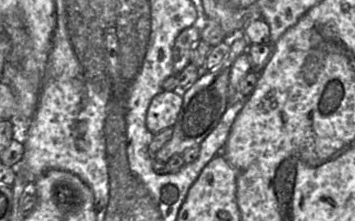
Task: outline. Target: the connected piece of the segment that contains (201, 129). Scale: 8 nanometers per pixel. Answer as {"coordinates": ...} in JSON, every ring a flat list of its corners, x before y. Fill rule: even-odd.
{"coordinates":[[244,34,243,37,232,41,229,54,220,65,210,71,202,71,193,85,181,91,183,104,172,127,172,137,153,155,155,159,166,163,173,155,181,155,185,150,193,146,200,146,201,142,217,126,231,103,229,76,232,65,241,54,246,53,249,45,251,44,248,43]]}

